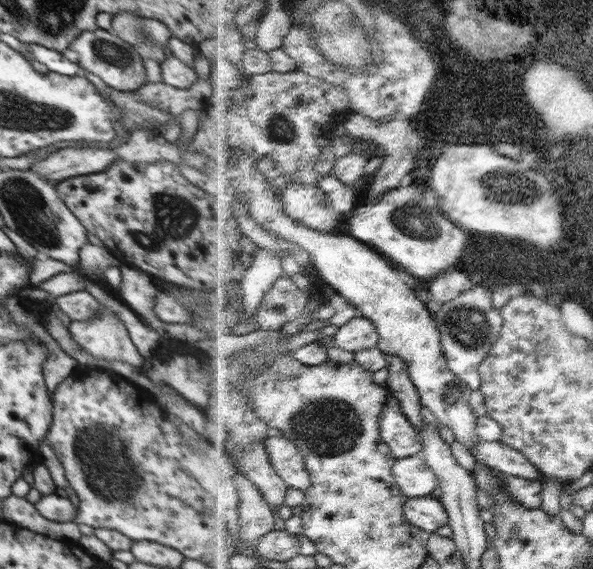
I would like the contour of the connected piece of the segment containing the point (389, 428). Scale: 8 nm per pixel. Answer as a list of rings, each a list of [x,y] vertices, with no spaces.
[[[401,405],[399,408],[385,406],[381,427],[383,438],[391,445],[399,460],[423,452],[424,444],[421,442],[419,429],[411,422]]]

